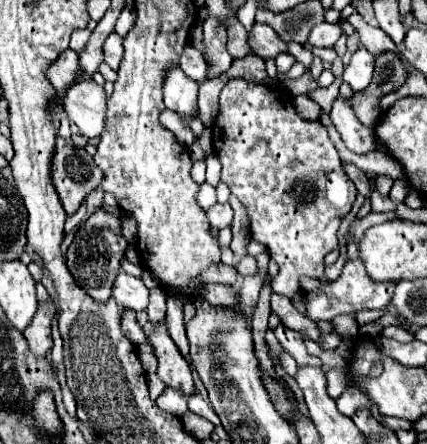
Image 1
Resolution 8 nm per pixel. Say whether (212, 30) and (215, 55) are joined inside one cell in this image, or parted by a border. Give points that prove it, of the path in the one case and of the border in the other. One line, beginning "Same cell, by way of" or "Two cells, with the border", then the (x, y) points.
Same cell, by way of (208, 45)

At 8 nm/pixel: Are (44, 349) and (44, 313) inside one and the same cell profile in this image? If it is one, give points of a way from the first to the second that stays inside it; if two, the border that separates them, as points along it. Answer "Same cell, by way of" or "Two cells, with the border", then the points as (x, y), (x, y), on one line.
Same cell, by way of (39, 331)

